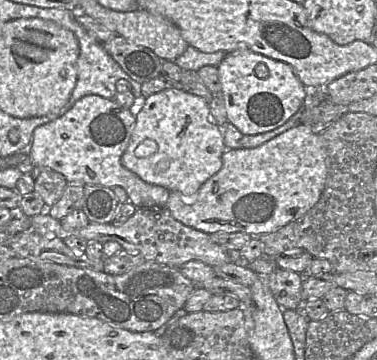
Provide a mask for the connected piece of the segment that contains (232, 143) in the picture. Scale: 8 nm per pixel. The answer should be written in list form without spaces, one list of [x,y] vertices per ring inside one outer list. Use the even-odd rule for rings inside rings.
[[[303,107],[280,127],[272,131],[256,135],[245,135],[241,133],[234,125],[227,122],[224,126],[220,126],[223,131],[225,147],[226,149],[250,149],[259,147],[290,128],[299,125],[302,115]]]

